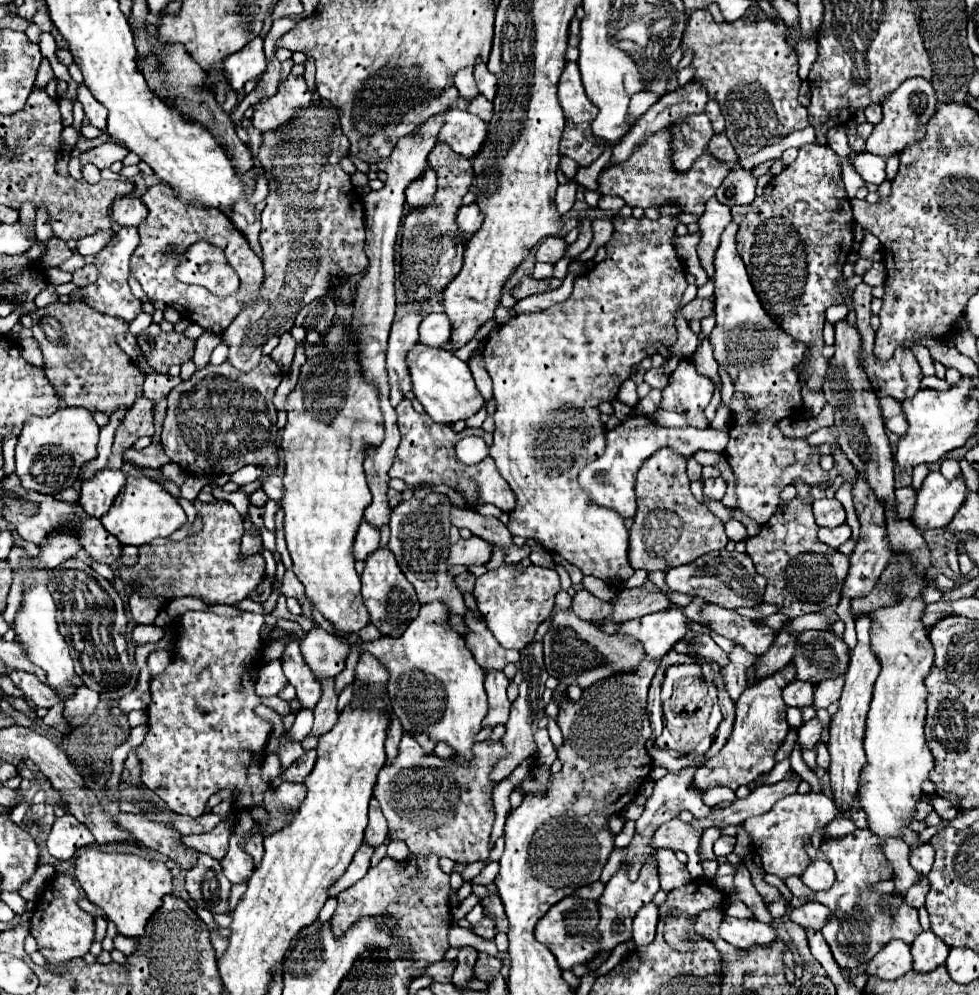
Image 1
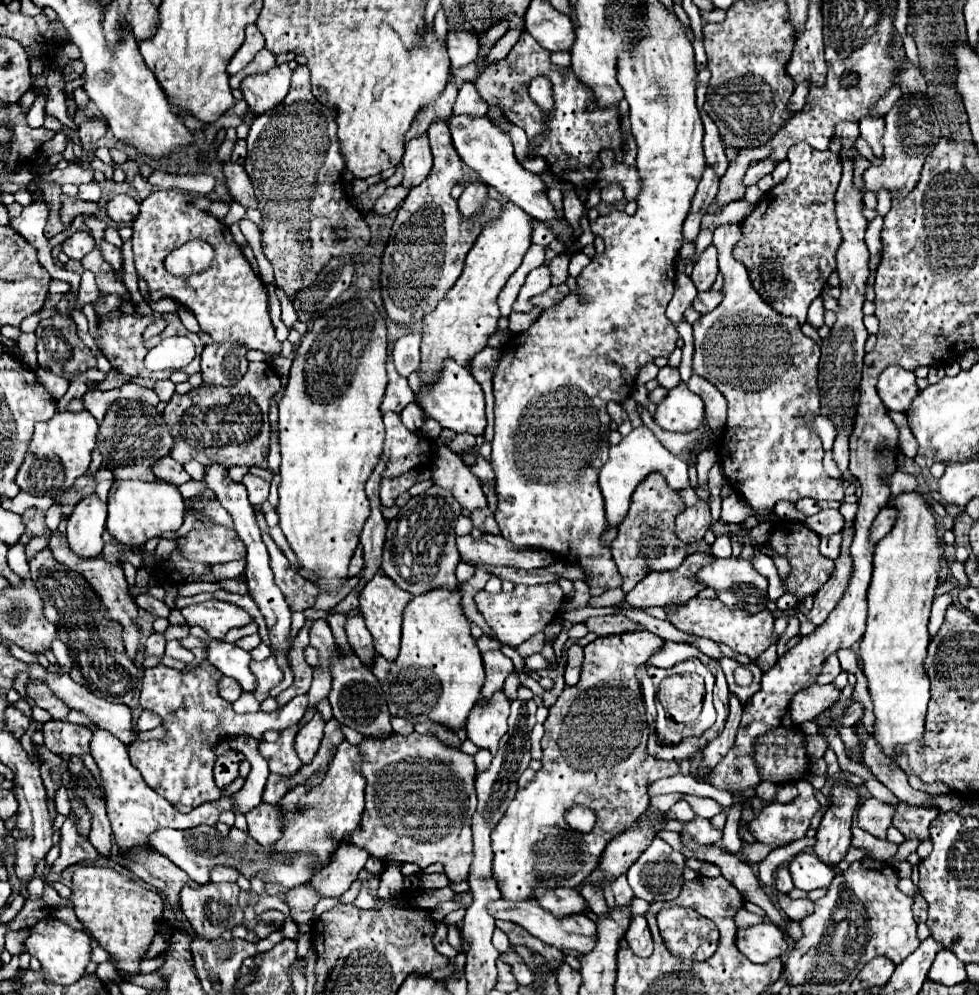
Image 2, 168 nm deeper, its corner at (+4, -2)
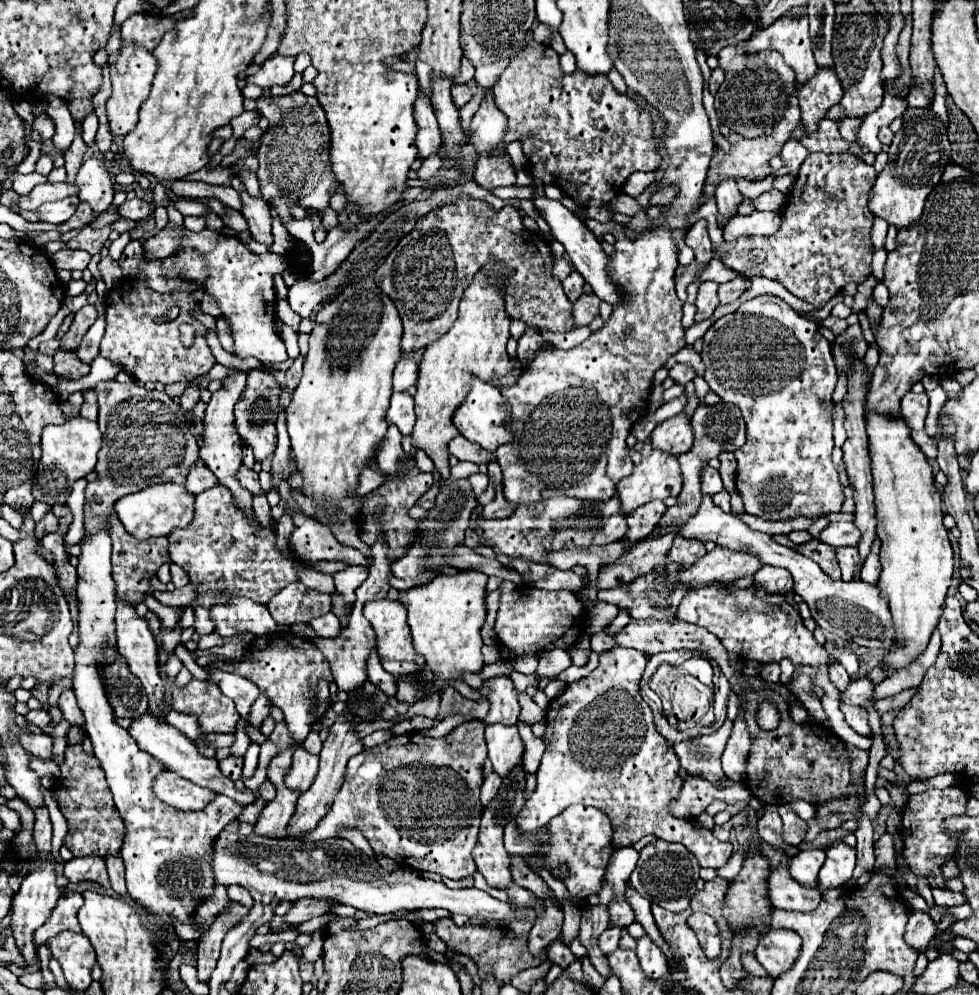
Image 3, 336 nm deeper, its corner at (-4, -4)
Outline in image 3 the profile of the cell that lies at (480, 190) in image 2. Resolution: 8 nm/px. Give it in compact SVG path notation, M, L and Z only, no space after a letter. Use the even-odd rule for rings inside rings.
M479 154L473 178L485 190L515 186L515 164L509 154Z

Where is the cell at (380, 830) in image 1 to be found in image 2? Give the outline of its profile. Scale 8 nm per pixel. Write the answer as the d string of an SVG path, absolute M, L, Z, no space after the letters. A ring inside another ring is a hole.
M341 842L331 862L321 870L321 876L313 880L313 888L321 892L321 896L341 896L363 870L369 852L355 844Z

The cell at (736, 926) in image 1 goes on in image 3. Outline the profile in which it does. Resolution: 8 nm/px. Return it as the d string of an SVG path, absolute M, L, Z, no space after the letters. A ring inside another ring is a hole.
M771 930L759 940L755 956L773 978L779 978L795 964L799 952L801 938L797 934L789 930Z

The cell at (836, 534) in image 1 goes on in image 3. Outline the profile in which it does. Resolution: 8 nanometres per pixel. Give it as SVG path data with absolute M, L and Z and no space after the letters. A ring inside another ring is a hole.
M841 548L841 550L837 550L837 560L839 560L841 572L843 572L843 582L851 582L853 574L855 574L855 568L859 564L857 548Z

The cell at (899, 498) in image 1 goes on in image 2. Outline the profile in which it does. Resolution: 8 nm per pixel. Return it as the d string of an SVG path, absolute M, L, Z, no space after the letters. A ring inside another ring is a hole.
M885 506L885 508L877 514L877 518L875 518L875 522L873 522L873 540L879 542L879 540L893 528L895 520L897 520L897 508Z

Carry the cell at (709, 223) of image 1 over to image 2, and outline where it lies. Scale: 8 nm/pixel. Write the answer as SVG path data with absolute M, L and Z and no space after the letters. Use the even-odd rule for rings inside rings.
M711 244L709 248L705 248L705 252L701 252L699 260L695 262L693 266L693 272L691 272L691 280L695 282L697 290L703 292L703 290L709 290L711 284L715 282L717 278L717 248Z

